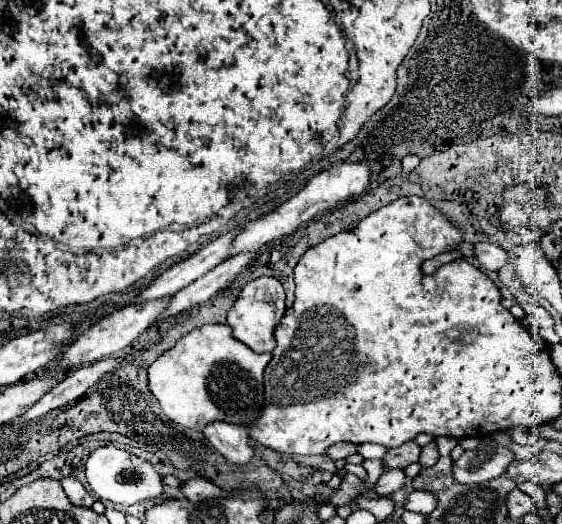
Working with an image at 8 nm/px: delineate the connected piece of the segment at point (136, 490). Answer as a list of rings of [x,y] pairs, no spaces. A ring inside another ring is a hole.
[[[114,445],[98,447],[96,451],[90,453],[86,461],[86,479],[92,493],[98,499],[112,501],[122,507],[128,507],[140,501],[160,501],[164,497],[164,481],[162,481],[164,477],[154,469],[154,465],[140,457],[128,455],[124,449]]]

